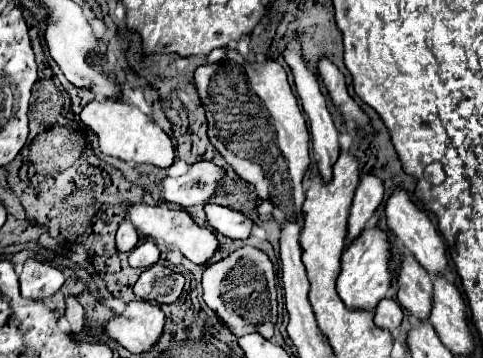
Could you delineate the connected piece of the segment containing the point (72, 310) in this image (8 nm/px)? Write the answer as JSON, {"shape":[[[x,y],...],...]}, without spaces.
{"shape":[[[67,297],[65,319],[71,323],[71,333],[77,337],[83,331],[83,307],[75,297]]]}

